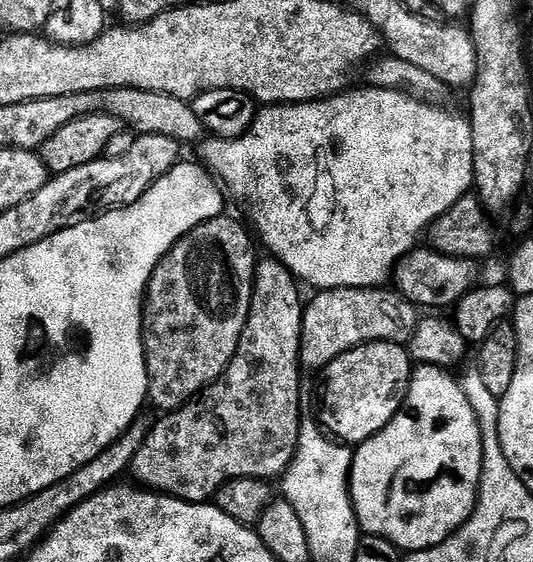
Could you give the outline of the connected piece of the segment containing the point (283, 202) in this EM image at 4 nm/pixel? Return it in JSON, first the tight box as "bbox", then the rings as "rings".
{"bbox":[199,87,472,290],"rings":[[[363,87],[357,92],[345,90],[338,96],[310,100],[307,104],[274,104],[261,107],[256,113],[256,121],[241,136],[236,136],[232,140],[208,138],[199,145],[199,148],[201,147],[199,159],[219,177],[229,193],[232,191],[248,207],[248,216],[253,224],[251,227],[254,232],[256,227],[255,235],[257,237],[260,235],[264,239],[265,246],[272,251],[269,253],[275,259],[282,261],[301,285],[309,284],[312,290],[374,288],[381,283],[380,276],[391,277],[401,258],[417,247],[416,239],[419,238],[420,231],[424,227],[425,231],[435,224],[437,218],[447,212],[454,203],[452,188],[448,185],[448,179],[452,176],[452,152],[460,156],[463,152],[465,155],[472,151],[471,127],[466,126],[463,119],[460,121],[458,117],[451,116],[451,111],[431,108],[429,104],[423,104],[394,90]]]}

